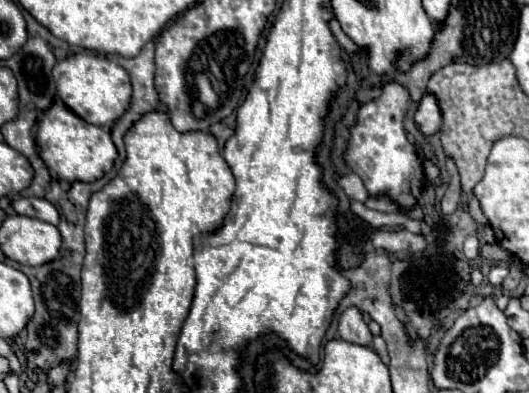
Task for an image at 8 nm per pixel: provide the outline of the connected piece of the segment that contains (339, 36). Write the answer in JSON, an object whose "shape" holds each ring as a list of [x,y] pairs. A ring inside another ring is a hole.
{"shape":[[[336,18],[330,21],[331,31],[340,45],[349,53],[356,53],[359,51],[359,46],[356,45],[341,29]]]}

